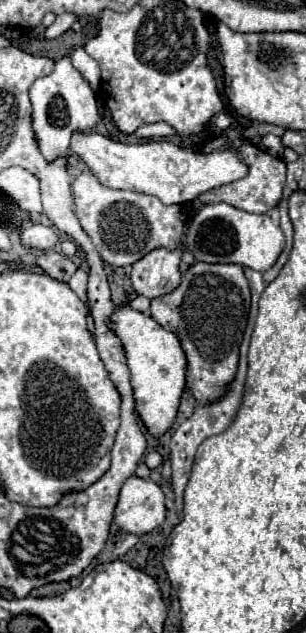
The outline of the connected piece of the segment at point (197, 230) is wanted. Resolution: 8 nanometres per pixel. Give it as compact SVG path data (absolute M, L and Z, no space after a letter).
M229 203L203 205L189 221L185 249L193 253L195 261L205 263L239 263L255 271L267 271L285 247L285 235L269 215L255 215L241 211Z

